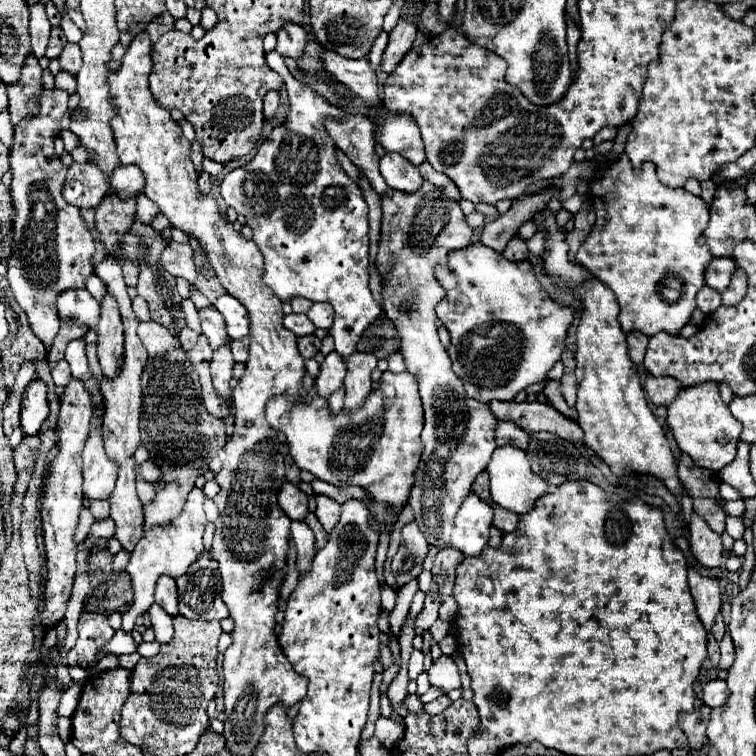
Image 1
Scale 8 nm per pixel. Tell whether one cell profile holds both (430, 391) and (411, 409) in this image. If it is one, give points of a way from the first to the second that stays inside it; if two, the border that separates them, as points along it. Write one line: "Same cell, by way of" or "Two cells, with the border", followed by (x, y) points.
Two cells, with the border (411, 489), (424, 448), (420, 437), (424, 428), (424, 408), (420, 391), (418, 391), (417, 381), (414, 379), (413, 374), (407, 371)

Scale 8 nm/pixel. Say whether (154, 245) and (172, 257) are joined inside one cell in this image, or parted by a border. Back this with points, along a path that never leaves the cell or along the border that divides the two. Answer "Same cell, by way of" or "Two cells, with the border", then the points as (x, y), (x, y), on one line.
Two cells, with the border (169, 242), (169, 246), (165, 248), (163, 254), (161, 255), (159, 264), (164, 270), (169, 272), (171, 276), (176, 277)

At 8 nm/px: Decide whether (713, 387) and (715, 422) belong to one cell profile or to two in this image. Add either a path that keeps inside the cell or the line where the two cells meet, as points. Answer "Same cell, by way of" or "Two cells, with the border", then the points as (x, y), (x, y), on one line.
Same cell, by way of (711, 410)

